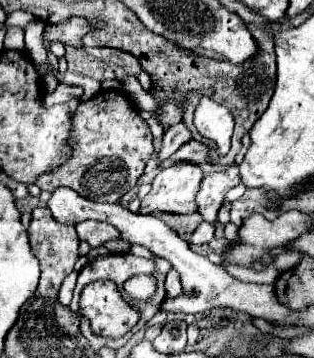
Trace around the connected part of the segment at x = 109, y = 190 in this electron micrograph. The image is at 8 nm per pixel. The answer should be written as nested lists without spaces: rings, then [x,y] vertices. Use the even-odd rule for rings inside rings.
[[[116,89],[116,91],[100,91],[92,99],[78,105],[78,109],[72,113],[72,133],[70,133],[70,159],[58,167],[58,171],[52,171],[50,175],[42,175],[38,179],[38,187],[44,191],[54,191],[56,187],[70,187],[80,197],[102,201],[102,203],[114,203],[120,201],[142,177],[146,161],[152,155],[152,133],[146,125],[146,121],[140,117],[140,111],[132,103],[132,99]]]

